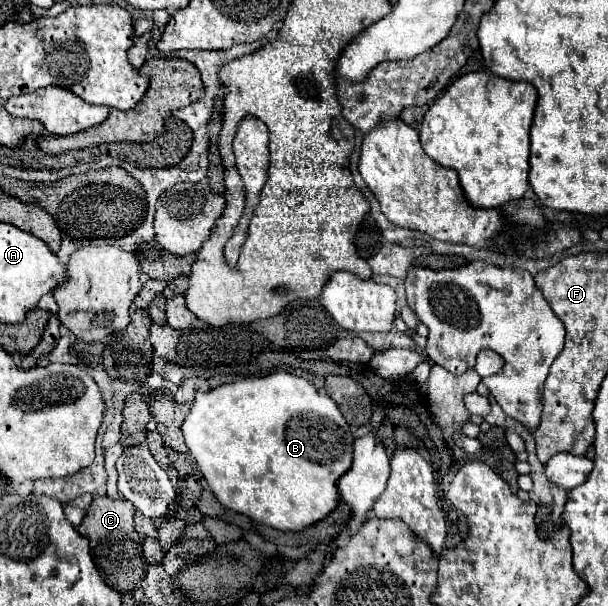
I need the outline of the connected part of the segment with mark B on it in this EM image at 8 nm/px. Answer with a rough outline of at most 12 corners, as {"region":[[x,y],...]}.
{"region":[[287,371],[197,393],[183,423],[221,505],[303,531],[353,433]]}

